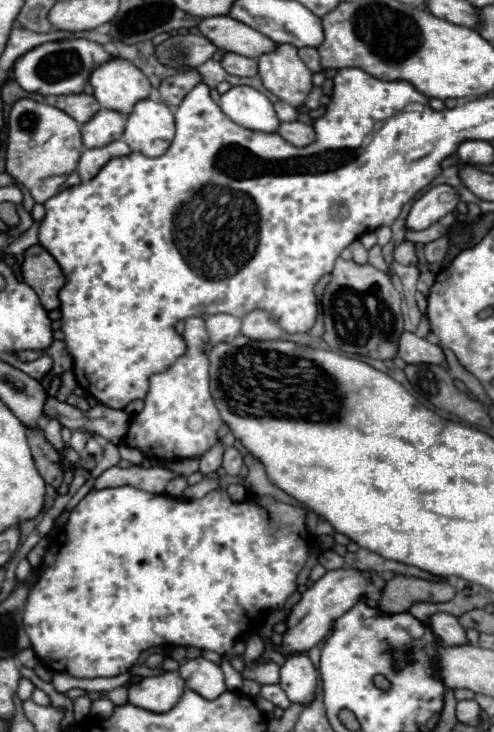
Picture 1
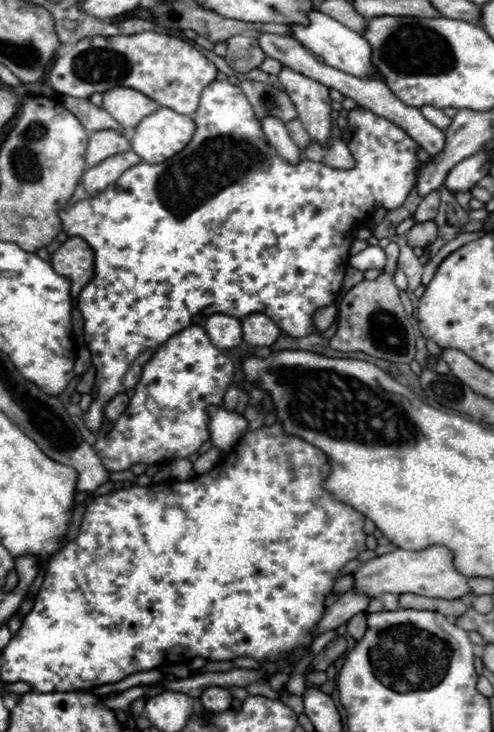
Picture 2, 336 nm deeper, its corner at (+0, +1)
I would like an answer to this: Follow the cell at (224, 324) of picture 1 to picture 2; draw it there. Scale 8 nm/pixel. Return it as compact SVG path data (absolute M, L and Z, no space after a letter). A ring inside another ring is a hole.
M210 315L206 321L206 333L218 349L234 349L242 341L242 325L230 315Z

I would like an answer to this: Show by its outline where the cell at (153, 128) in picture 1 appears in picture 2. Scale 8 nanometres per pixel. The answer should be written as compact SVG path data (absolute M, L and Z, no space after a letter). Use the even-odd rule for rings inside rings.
M158 107L138 123L130 143L142 161L162 163L190 143L194 129L196 127L188 115Z

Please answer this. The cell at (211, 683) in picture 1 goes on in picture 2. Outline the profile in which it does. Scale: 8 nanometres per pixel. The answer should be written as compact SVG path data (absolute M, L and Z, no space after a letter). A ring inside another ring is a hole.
M208 687L202 691L200 695L200 703L204 705L206 711L210 713L222 713L226 709L230 709L232 703L232 695L228 689L224 687Z

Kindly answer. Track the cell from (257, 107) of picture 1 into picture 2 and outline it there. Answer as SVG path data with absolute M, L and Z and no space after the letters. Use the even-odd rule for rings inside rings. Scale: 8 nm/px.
M266 115L260 123L262 123L262 131L264 131L268 143L278 151L278 155L282 155L288 163L298 163L302 159L300 149L296 147L296 143L292 143L292 139L286 131L286 125L278 117Z

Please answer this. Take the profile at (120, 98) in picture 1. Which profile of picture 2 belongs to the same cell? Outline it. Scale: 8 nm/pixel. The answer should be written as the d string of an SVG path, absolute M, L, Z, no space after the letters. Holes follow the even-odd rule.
M118 85L118 87L112 87L104 93L102 107L124 129L134 129L140 123L140 119L144 119L146 115L156 111L160 105L136 89Z

